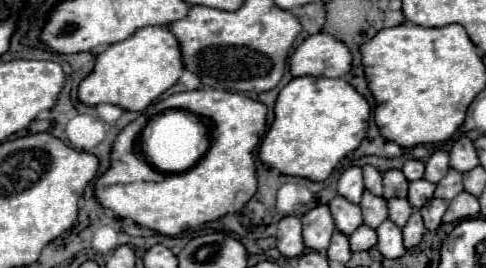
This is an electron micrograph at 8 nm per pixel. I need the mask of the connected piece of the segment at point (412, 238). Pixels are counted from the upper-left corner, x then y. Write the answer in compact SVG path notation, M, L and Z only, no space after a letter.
M413 213L411 219L407 221L407 225L403 227L403 243L407 249L415 247L421 243L421 237L425 233L425 225L423 225L423 219L419 213Z

